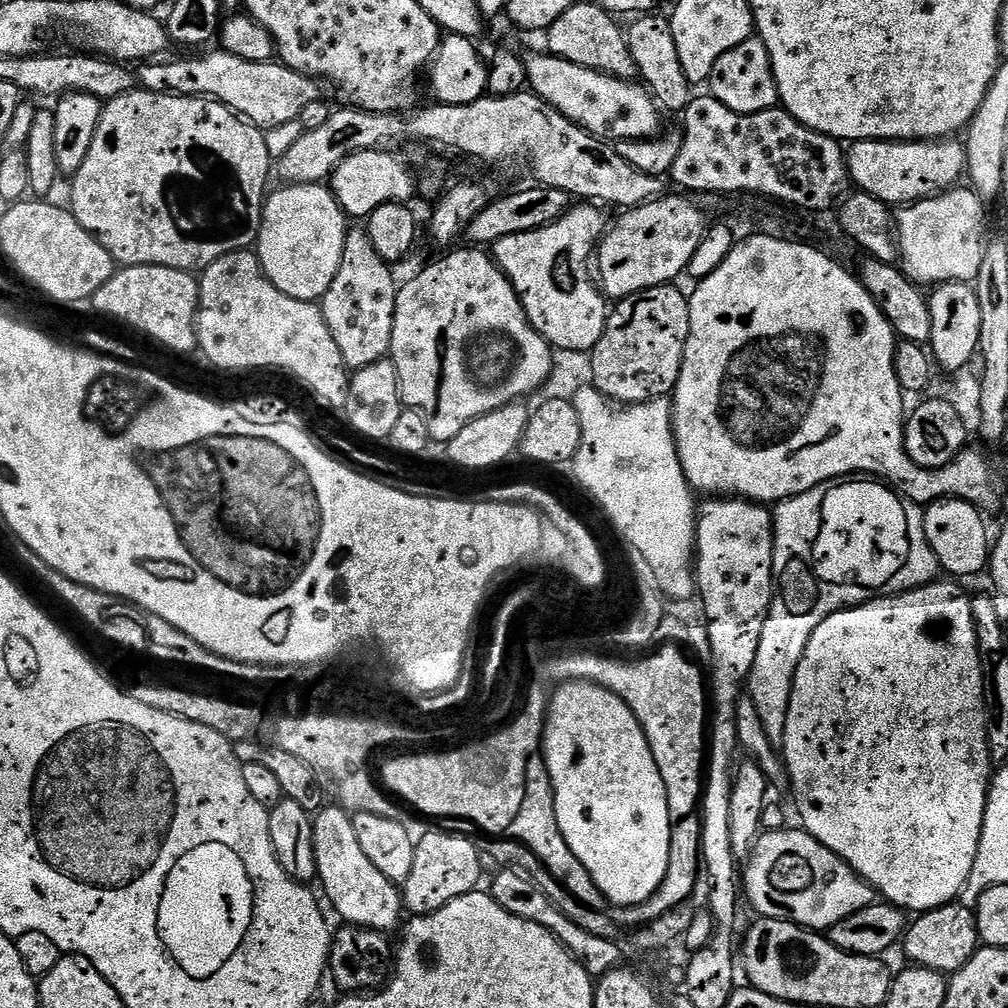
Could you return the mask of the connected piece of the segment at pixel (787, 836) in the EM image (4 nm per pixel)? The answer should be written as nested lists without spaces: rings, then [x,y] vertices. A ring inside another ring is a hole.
[[[785,826],[776,832],[764,830],[756,837],[752,853],[742,868],[742,892],[747,903],[749,900],[765,920],[785,920],[805,930],[827,930],[842,922],[842,918],[850,918],[850,914],[869,908],[877,899],[876,889],[871,888],[847,862],[838,858],[838,854],[805,832],[803,827],[795,827]]]

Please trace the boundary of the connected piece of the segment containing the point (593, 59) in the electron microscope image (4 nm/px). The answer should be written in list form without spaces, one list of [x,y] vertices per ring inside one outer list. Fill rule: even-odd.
[[[577,2],[573,8],[566,10],[566,14],[562,14],[562,18],[558,18],[558,22],[554,22],[546,29],[547,51],[583,68],[603,72],[606,76],[635,77],[636,67],[634,58],[630,58],[627,35],[612,20],[615,19],[605,8],[600,7],[599,3]]]

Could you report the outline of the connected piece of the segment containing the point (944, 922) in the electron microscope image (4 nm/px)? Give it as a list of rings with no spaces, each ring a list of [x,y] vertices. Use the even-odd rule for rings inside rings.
[[[953,902],[929,912],[921,912],[907,925],[902,937],[902,949],[917,968],[929,968],[935,972],[951,974],[964,968],[982,941],[976,925],[976,914],[966,905]]]

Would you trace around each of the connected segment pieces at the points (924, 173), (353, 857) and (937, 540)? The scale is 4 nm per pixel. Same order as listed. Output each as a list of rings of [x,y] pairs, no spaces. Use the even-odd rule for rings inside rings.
[[[952,138],[935,142],[857,140],[847,149],[846,159],[851,183],[859,191],[870,194],[889,206],[915,204],[917,200],[935,196],[959,185],[966,172],[963,143]]]
[[[325,806],[315,813],[312,829],[314,830],[314,858],[316,859],[318,884],[324,887],[324,892],[328,895],[333,910],[344,919],[345,925],[372,928],[376,932],[385,934],[391,933],[391,928],[396,923],[397,925],[401,923],[400,912],[405,911],[402,892],[397,885],[390,882],[390,878],[386,878],[386,874],[381,874],[374,867],[374,862],[370,862],[366,854],[362,854],[362,846],[358,846],[358,834],[354,834],[352,816],[339,806],[333,806],[333,808]]]
[[[951,498],[936,500],[924,508],[924,529],[926,530],[928,544],[934,550],[941,569],[952,575],[949,577],[976,576],[980,571],[983,573],[989,567],[990,539],[988,540],[988,528],[984,525],[984,520],[980,516],[983,516],[981,509],[965,500],[953,500]]]

